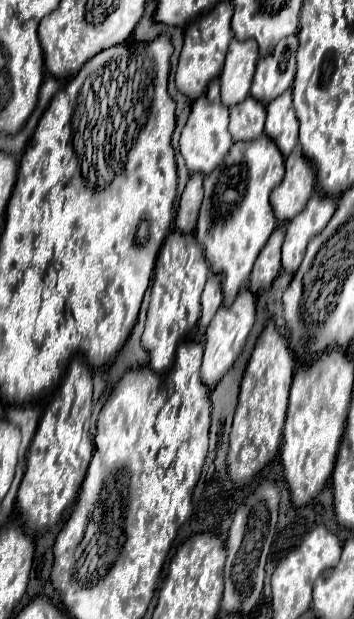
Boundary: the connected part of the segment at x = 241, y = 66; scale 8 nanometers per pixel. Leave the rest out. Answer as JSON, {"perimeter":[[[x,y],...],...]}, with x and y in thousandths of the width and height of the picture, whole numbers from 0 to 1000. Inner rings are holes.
{"perimeter":[[[655,65],[650,81],[621,120],[627,132],[627,165],[661,171],[706,152],[712,123],[729,100],[729,71],[723,65]]]}

